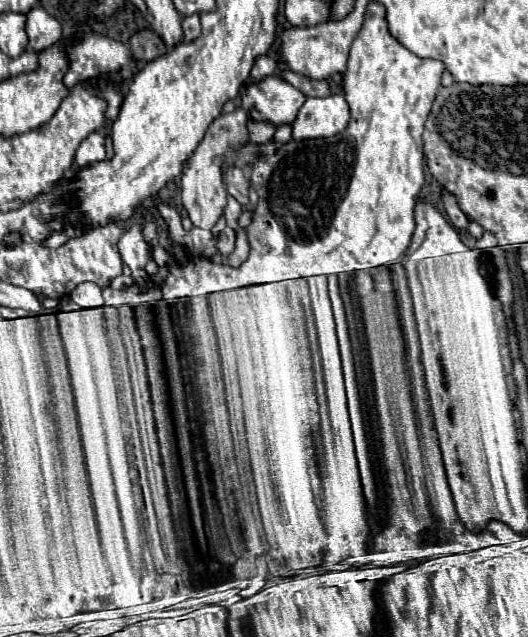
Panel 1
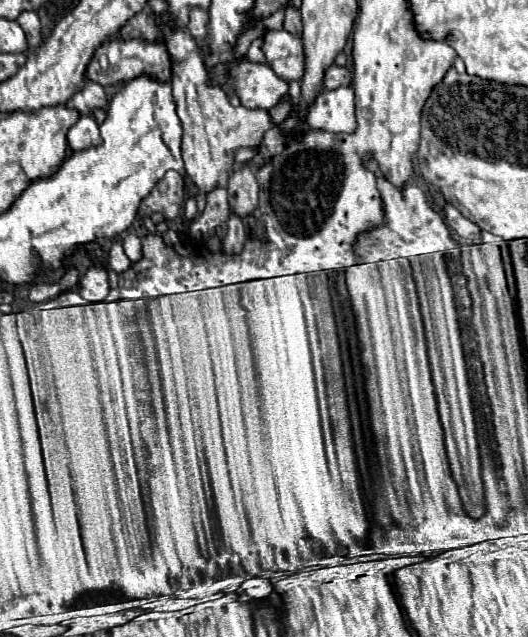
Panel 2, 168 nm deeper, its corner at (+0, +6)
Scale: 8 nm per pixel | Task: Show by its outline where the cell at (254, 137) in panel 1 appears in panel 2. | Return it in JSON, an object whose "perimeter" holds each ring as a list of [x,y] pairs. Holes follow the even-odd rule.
{"perimeter":[[[287,95],[287,97],[283,97],[283,101],[281,101],[281,103],[277,103],[273,109],[269,109],[271,119],[273,119],[273,123],[275,123],[275,125],[283,123],[283,121],[285,121],[285,117],[289,115],[289,111],[291,111],[291,97],[289,97],[289,95]]]}

